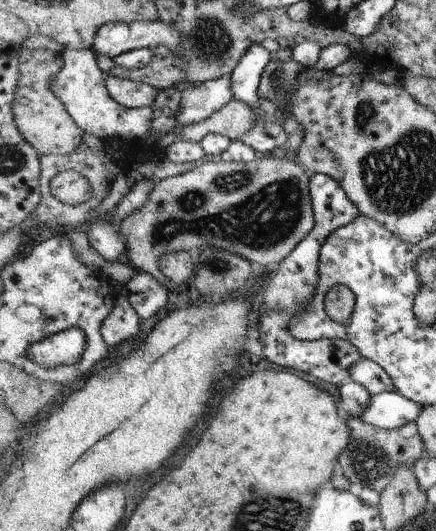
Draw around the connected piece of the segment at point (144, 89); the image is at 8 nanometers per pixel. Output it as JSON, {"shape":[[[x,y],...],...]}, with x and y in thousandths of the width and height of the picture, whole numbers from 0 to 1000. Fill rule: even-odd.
{"shape":[[[245,141],[252,177],[278,196],[300,205],[349,202],[362,181],[360,166],[339,156]]]}

